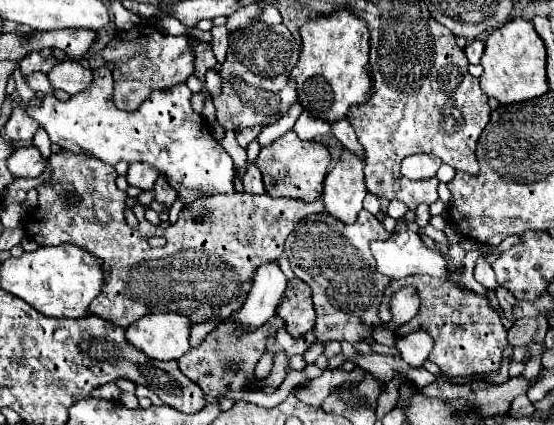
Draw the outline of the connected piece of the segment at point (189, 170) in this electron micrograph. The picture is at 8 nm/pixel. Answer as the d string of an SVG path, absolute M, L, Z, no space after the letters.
M101 67L93 73L93 85L77 95L73 95L69 101L59 101L53 95L45 95L43 107L33 109L29 107L27 113L33 117L49 135L51 143L57 143L59 147L71 151L71 153L87 153L103 163L117 165L119 161L143 161L153 167L157 167L171 183L171 187L177 191L177 197L183 199L185 207L191 205L197 197L217 195L217 193L233 193L233 177L235 167L227 151L221 147L221 143L211 135L205 121L193 111L191 103L191 91L185 83L175 85L167 91L155 91L149 101L145 101L137 111L119 111L113 103L113 77L107 67Z

